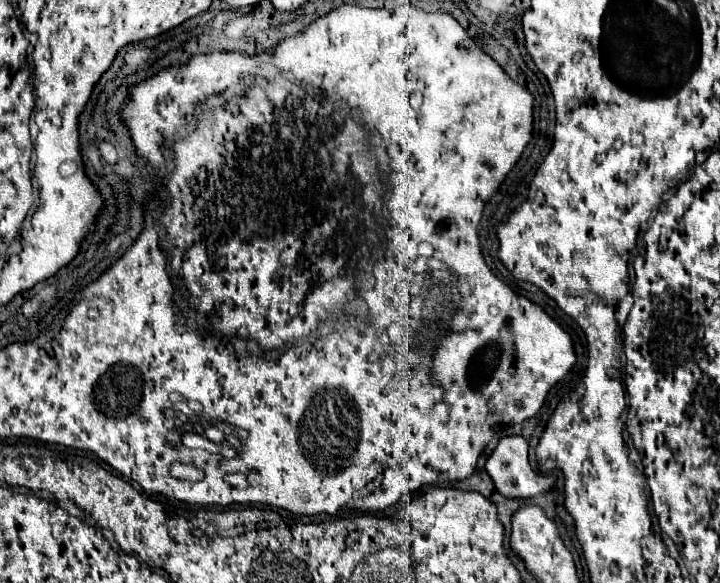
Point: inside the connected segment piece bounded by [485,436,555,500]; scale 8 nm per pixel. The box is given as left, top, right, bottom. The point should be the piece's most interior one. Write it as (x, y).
(507, 465)

